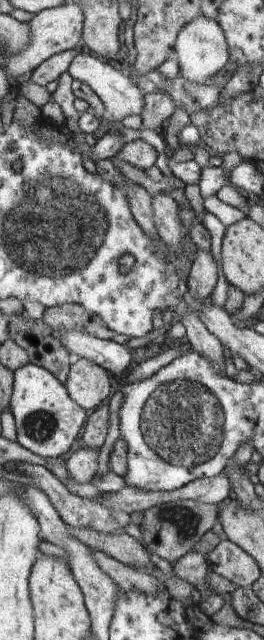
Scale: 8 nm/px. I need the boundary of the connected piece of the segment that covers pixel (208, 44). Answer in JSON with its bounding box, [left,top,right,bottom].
[175,16,229,85]

